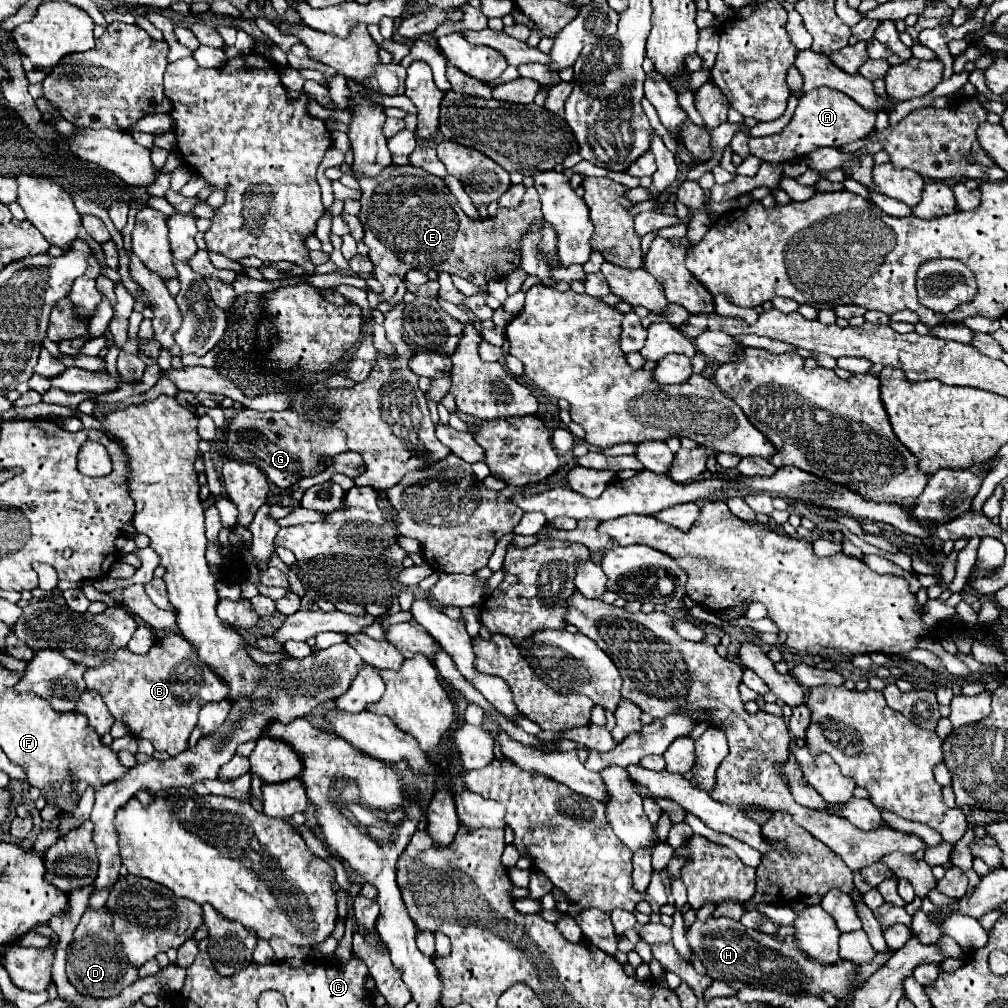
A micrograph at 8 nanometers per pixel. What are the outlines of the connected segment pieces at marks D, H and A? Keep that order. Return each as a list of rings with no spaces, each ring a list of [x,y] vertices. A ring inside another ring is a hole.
[[[107,906],[87,908],[81,916],[67,948],[67,978],[81,994],[95,998],[113,998],[139,978],[137,968],[131,966],[123,950],[119,950],[119,938],[111,932],[111,910],[107,910]]]
[[[709,918],[705,924],[695,922],[689,932],[687,940],[691,950],[699,956],[707,974],[713,980],[723,980],[731,988],[767,988],[767,990],[781,990],[791,994],[813,994],[821,996],[823,992],[831,992],[835,998],[843,998],[847,1006],[853,994],[845,992],[855,976],[859,974],[859,966],[847,960],[841,960],[833,966],[821,966],[813,958],[805,958],[803,950],[797,948],[795,938],[787,936],[785,940],[777,940],[771,934],[755,932],[753,928],[743,928],[741,922],[731,918]],[[803,988],[803,990],[801,990]]]
[[[819,88],[813,92],[805,92],[799,98],[799,106],[791,122],[779,134],[749,138],[749,150],[753,156],[765,162],[789,162],[795,158],[803,158],[821,146],[841,148],[847,142],[865,138],[873,130],[873,124],[875,124],[875,114],[855,104],[843,92],[831,88]]]

